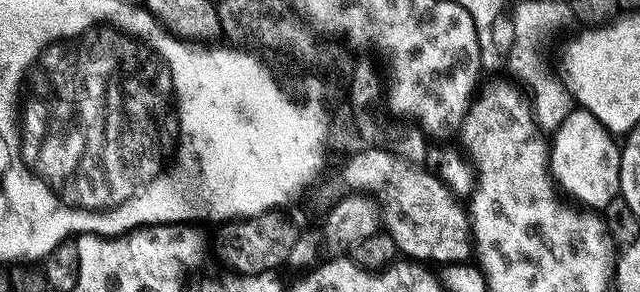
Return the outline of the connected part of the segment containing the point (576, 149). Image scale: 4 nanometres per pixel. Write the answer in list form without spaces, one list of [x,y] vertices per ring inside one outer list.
[[[575,107],[568,119],[564,119],[564,123],[553,130],[549,147],[550,176],[554,178],[555,186],[563,190],[566,188],[579,206],[602,211],[608,203],[612,203],[614,197],[619,196],[622,150],[615,134],[607,131],[596,115]]]

